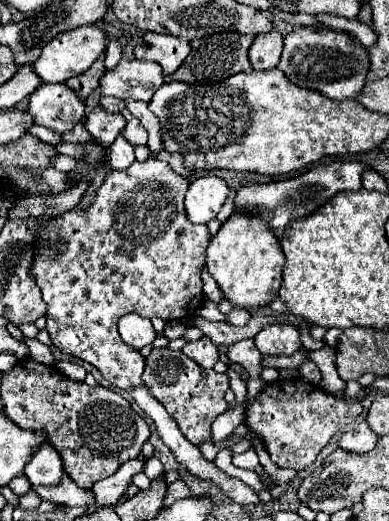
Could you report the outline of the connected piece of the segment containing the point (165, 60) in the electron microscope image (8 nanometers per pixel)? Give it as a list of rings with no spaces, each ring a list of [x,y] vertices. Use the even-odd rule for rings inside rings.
[[[146,32],[134,52],[138,60],[156,62],[162,66],[164,76],[170,76],[178,70],[178,66],[182,66],[182,62],[190,54],[190,42],[174,38],[170,34]]]

